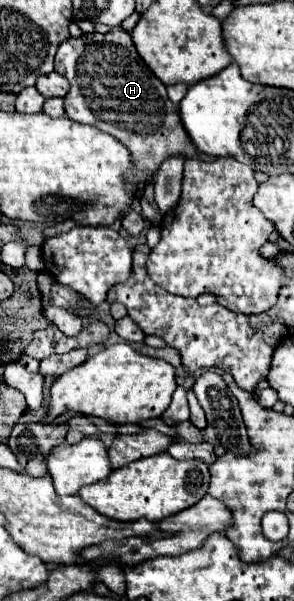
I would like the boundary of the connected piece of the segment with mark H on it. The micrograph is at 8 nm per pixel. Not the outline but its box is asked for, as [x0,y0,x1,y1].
[56,27,198,185]

